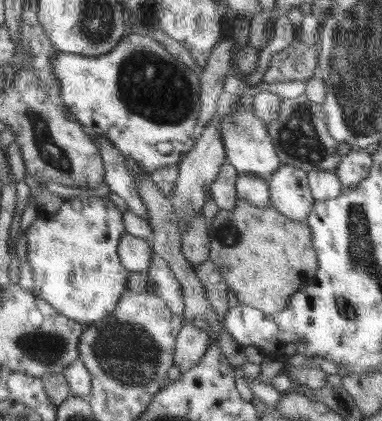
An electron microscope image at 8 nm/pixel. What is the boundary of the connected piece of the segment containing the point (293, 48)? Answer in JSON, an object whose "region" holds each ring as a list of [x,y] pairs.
{"region":[[[295,25],[295,40],[272,56],[263,75],[264,83],[308,81],[316,77],[318,43],[309,45],[301,41],[301,26]]]}

